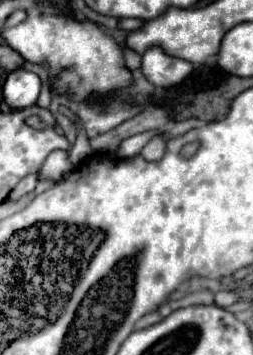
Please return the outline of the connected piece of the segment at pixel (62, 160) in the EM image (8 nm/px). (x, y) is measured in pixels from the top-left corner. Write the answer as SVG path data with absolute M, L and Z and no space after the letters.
M57 149L57 151L51 151L51 153L49 153L49 157L45 159L45 163L43 163L41 171L39 171L39 177L41 177L41 179L61 181L61 179L69 177L71 169L73 169L73 165L71 165L71 161L69 161L67 153Z

